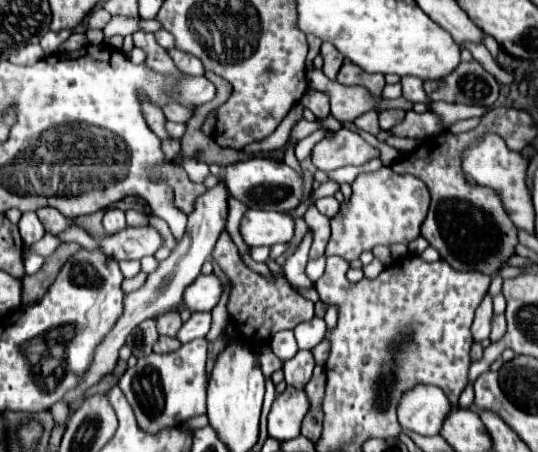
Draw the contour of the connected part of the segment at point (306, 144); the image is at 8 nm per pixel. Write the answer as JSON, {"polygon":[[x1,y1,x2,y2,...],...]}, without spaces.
{"polygon":[[321,126,319,130,315,130,315,132,313,132,311,135,298,142,294,148,297,160,301,162,310,156,313,146,315,146,317,142,323,140,323,138,325,138,329,132,331,132,331,130,329,130,327,126]]}

